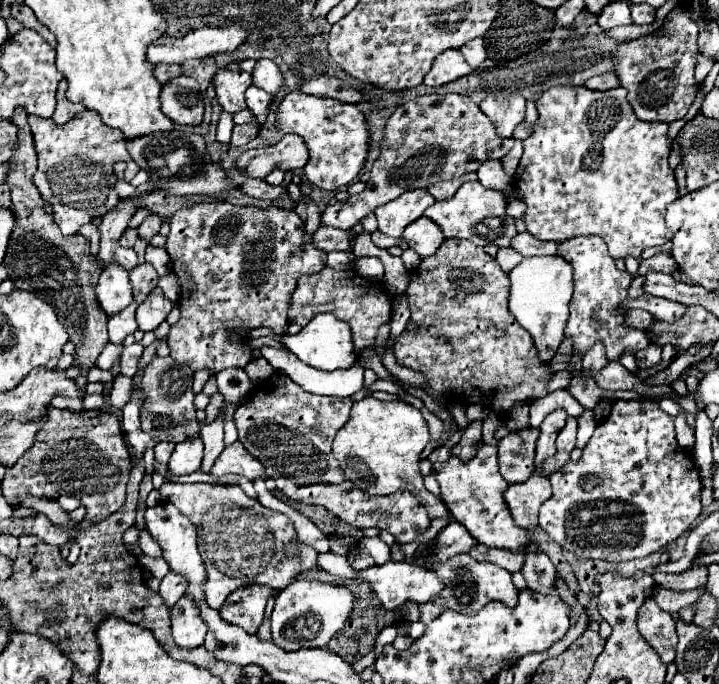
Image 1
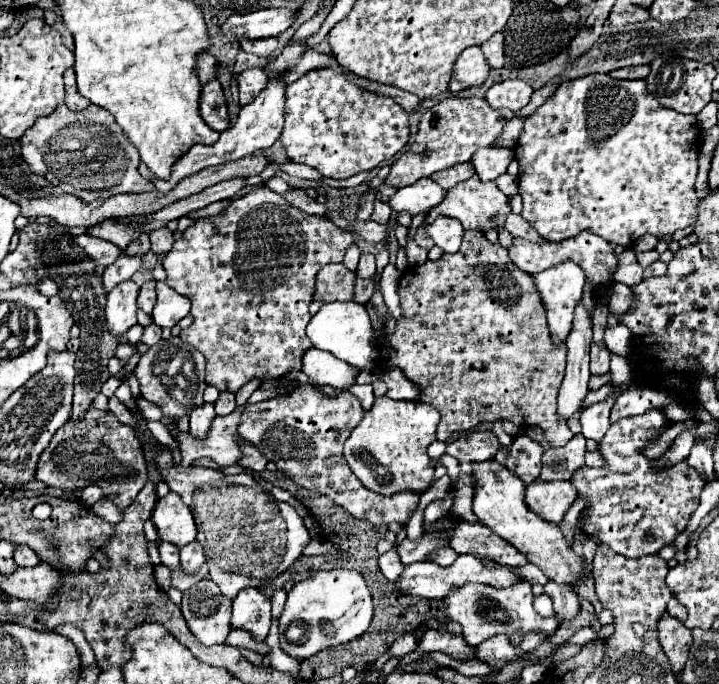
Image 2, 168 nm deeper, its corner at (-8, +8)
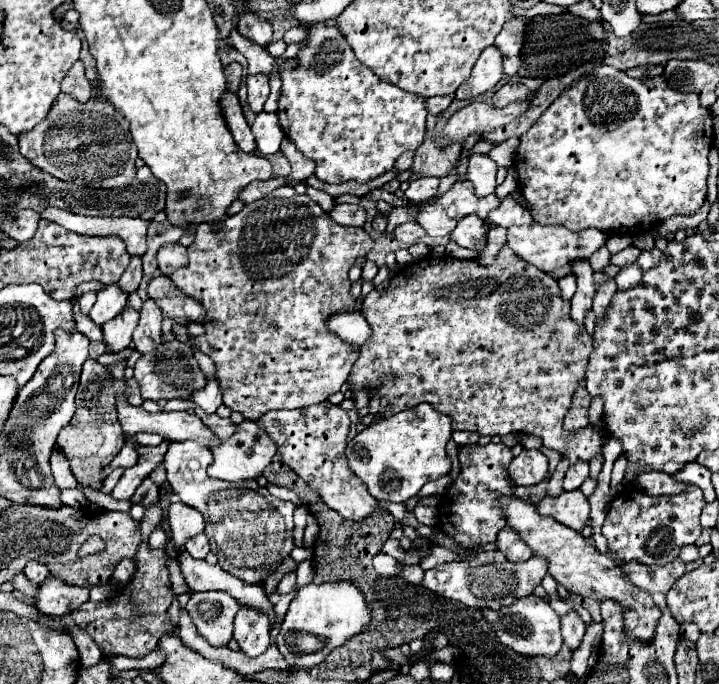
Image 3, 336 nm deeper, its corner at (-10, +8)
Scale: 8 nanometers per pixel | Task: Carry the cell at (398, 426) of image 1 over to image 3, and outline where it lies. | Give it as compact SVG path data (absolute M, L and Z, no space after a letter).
M418 404L392 418L378 420L356 434L352 444L346 446L350 470L366 484L368 492L380 502L406 502L416 496L430 480L446 476L452 468L446 444L452 438L450 416L436 412L430 404Z

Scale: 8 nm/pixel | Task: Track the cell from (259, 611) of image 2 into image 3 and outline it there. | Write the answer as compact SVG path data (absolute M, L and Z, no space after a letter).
M240 608L234 620L234 638L248 658L256 658L270 646L270 618L252 608Z

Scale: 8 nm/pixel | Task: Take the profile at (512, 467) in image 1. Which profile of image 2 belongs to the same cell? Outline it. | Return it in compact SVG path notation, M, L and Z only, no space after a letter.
M526 434L514 436L514 442L510 446L510 454L508 454L508 462L506 466L518 474L522 478L524 484L530 484L534 480L538 480L540 476L540 468L542 468L542 446L528 438Z

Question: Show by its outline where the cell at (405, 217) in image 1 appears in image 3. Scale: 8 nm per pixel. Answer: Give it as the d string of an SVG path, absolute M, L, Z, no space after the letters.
M422 176L414 182L410 182L404 196L412 202L424 202L424 200L430 200L432 196L436 196L436 192L438 192L438 180L434 176Z

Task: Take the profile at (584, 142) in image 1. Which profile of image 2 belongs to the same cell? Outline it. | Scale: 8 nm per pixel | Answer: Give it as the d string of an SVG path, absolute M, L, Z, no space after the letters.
M588 74L578 80L562 82L552 96L546 98L546 102L526 118L524 122L524 132L516 144L518 160L520 160L520 176L518 176L518 186L520 186L520 196L524 202L522 216L534 224L538 234L544 240L566 240L570 236L576 236L582 230L592 230L610 244L622 244L628 246L636 242L640 236L652 234L658 240L664 236L672 236L676 230L682 230L690 224L694 224L694 212L698 206L698 198L694 192L694 180L698 172L698 126L696 126L696 116L686 116L680 112L674 112L670 108L664 108L658 104L658 100L646 90L644 80L614 80L608 74Z

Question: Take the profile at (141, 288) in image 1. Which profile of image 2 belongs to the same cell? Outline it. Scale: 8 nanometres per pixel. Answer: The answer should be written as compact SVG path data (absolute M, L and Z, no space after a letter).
M148 280L148 282L144 282L144 286L140 288L138 306L140 306L140 310L144 310L146 314L150 314L154 302L156 302L156 280Z

